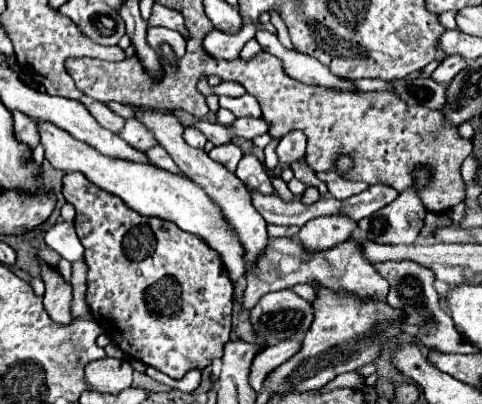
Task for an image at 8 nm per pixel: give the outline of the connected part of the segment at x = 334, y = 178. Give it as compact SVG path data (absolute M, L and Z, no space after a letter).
M341 159L339 165L337 165L337 169L325 171L325 173L317 173L317 177L319 177L321 181L325 181L329 193L331 193L335 199L341 199L341 201L343 201L343 199L349 199L349 197L353 197L353 195L357 195L357 193L361 193L361 191L365 191L365 189L369 187L367 183L345 181L345 179L341 177L341 171L347 169L347 167L349 167L349 161L347 161L347 159Z

